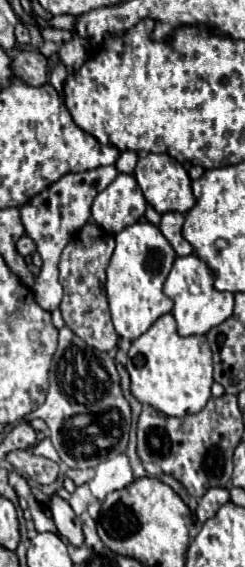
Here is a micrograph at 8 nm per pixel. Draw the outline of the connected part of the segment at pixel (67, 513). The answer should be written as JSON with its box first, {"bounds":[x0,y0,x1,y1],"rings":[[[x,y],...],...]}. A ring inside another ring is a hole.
{"bounds":[49,494,85,548],"rings":[[[57,494],[51,496],[49,508],[51,508],[51,514],[53,514],[53,520],[55,520],[59,534],[67,540],[69,546],[81,548],[85,544],[83,542],[83,530],[81,530],[81,518],[75,516],[71,506],[65,500],[61,500]]]}

